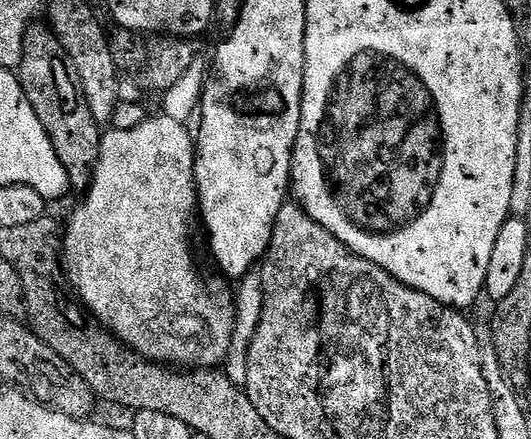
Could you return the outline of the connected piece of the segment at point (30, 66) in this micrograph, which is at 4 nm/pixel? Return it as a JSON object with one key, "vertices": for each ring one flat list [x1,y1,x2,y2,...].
{"vertices":[[55,40,28,41,23,47,23,62,19,65,17,77,33,112,37,112,37,120,41,120,61,164,67,170,70,185,83,192,90,187,95,165,99,163,101,126,81,97,80,87,72,77,68,63,61,57,60,50]]}

